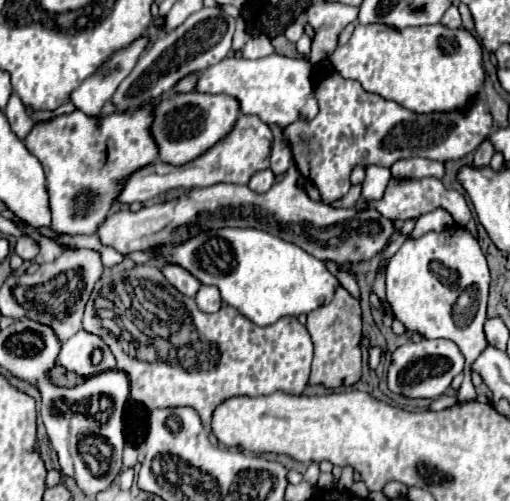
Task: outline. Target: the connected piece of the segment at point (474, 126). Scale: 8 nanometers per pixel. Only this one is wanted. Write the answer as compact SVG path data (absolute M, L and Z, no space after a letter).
M336 70L316 72L312 90L318 100L318 114L312 120L296 120L282 128L296 168L322 194L324 202L342 198L350 188L350 172L356 164L376 164L390 168L396 160L424 156L422 150L464 150L470 154L482 140L488 138L492 116L484 106L482 96L474 98L466 114L416 114L404 106L384 100L378 94L366 92L356 80L346 80Z

